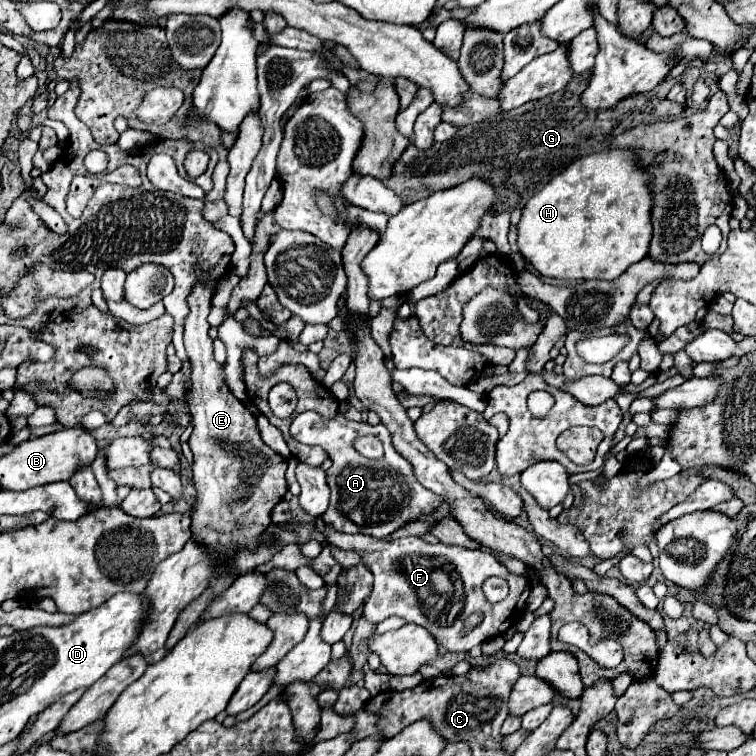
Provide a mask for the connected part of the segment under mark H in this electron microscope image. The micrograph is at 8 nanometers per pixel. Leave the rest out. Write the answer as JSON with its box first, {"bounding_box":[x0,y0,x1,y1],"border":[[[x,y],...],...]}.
{"bounding_box":[517,149,653,281],"border":[[[607,149],[577,159],[525,203],[523,217],[517,225],[519,253],[545,277],[561,281],[617,279],[629,265],[641,261],[649,251],[653,207],[649,177],[651,175],[639,167],[633,149]]]}

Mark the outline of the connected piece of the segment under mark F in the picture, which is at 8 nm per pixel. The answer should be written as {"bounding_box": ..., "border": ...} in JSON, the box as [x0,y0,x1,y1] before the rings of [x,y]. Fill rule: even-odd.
{"bounding_box":[313,517,529,651],"border":[[[321,517],[313,519],[315,529],[325,535],[327,543],[343,551],[357,551],[367,569],[375,575],[375,587],[367,599],[363,613],[371,623],[379,623],[391,615],[399,615],[409,623],[425,627],[439,645],[447,651],[471,651],[483,641],[503,635],[519,617],[525,613],[529,597],[529,581],[507,571],[491,553],[471,551],[463,547],[449,547],[445,543],[429,545],[421,537],[401,537],[401,539],[375,539],[363,533],[343,533],[325,525]],[[487,577],[503,577],[509,583],[509,595],[499,603],[489,603],[483,595],[483,583]],[[473,611],[483,611],[485,619],[471,633],[461,635],[465,619]]]}

